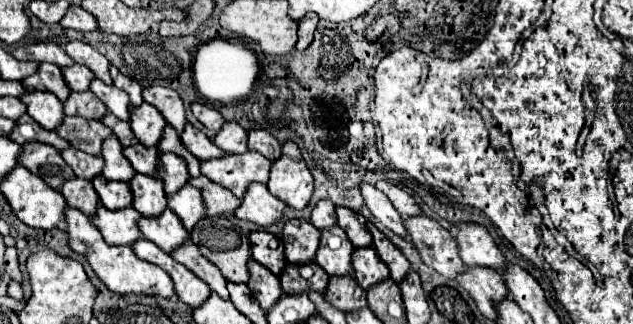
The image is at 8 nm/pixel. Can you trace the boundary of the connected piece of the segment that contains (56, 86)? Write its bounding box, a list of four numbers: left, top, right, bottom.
[21,63,71,101]

